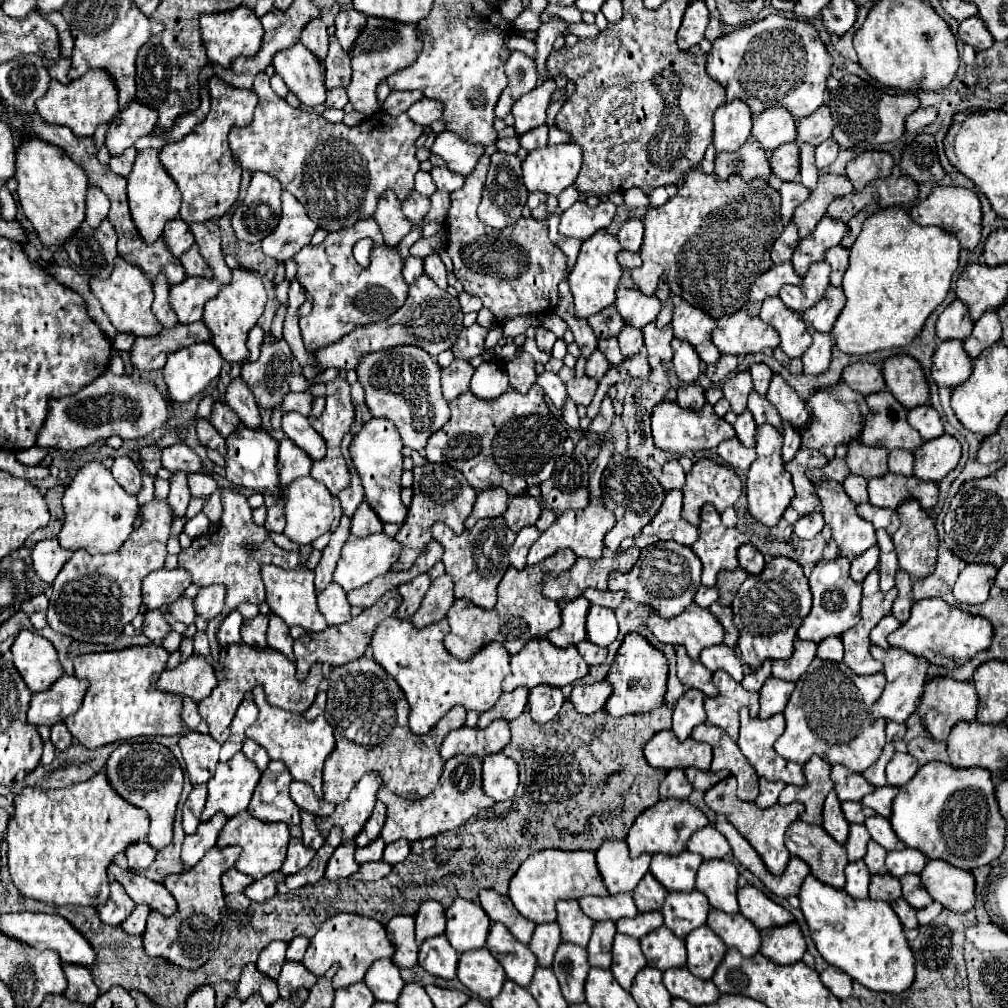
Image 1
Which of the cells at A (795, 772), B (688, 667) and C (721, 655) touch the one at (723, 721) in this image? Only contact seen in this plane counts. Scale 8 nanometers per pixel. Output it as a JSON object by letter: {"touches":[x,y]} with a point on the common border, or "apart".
{"A":{"touches":[739,718]},"B":{"touches":[713,686]},"C":{"touches":[728,673]}}

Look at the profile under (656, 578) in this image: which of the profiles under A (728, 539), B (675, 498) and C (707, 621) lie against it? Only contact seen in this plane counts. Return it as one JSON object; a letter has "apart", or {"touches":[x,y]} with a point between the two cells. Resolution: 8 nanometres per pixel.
{"A":{"touches":[700,561]},"B":{"touches":[676,541]},"C":{"touches":[674,616]}}

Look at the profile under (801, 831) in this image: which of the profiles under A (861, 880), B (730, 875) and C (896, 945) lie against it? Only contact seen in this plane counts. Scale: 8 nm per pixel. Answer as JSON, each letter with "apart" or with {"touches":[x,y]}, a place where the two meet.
{"A":{"touches":[845,875]},"B":"apart","C":{"touches":[824,882]}}

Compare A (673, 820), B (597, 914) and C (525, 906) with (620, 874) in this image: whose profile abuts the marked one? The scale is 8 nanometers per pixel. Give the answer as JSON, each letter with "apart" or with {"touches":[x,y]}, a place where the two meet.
{"A":{"touches":[636,856]},"B":{"touches":[619,892]},"C":{"touches":[601,874]}}

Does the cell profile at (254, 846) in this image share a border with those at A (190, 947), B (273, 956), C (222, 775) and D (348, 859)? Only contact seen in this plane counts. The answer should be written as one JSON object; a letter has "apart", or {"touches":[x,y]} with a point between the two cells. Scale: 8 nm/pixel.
{"A":{"touches":[232,845]},"B":"apart","C":{"touches":[238,812]},"D":"apart"}

